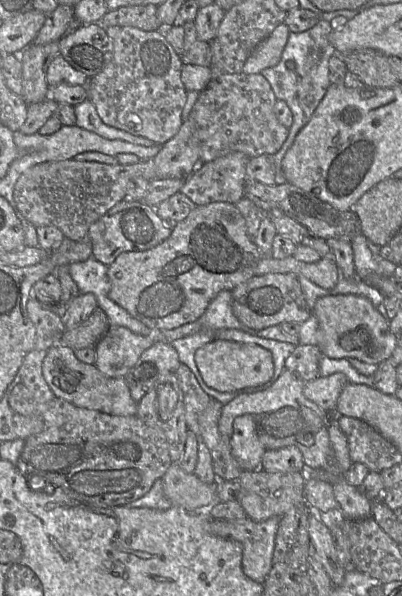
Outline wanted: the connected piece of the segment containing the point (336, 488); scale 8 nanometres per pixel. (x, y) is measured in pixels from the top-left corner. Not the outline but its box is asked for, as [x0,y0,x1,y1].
[332,477,372,521]

